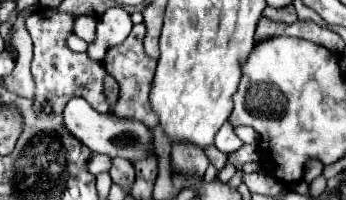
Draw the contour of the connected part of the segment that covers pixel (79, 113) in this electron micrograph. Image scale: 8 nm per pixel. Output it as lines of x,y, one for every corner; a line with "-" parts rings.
74,97
68,101
66,109
64,109
64,125
68,127
68,131
80,139
84,145
88,145
94,153
104,153
110,157
124,157
130,161
136,159
146,159
146,155
156,155
154,153
154,143
152,143
152,131
138,119
120,119
118,115
112,113
98,113
94,111
84,99

